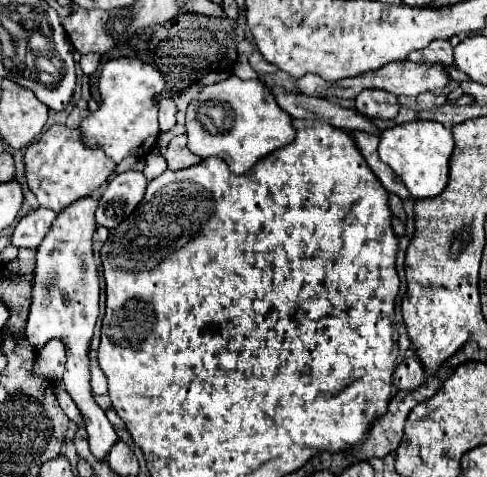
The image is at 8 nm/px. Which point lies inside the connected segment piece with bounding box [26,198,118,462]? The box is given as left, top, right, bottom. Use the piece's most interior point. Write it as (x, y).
(64, 305)

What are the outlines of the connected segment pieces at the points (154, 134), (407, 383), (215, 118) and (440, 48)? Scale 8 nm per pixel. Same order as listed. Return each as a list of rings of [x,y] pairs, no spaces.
[[[114,58],[114,60],[108,60],[102,66],[102,72],[100,72],[102,104],[90,118],[84,118],[82,124],[80,124],[80,130],[84,132],[84,142],[88,146],[104,148],[104,152],[116,164],[120,164],[128,154],[130,156],[144,156],[144,150],[148,154],[152,150],[156,138],[158,138],[158,132],[160,132],[160,128],[158,128],[158,104],[154,102],[154,96],[158,96],[162,90],[164,90],[164,78],[162,78],[158,68],[154,68],[150,64],[144,64],[138,58]]]
[[[416,356],[404,358],[396,366],[394,376],[392,376],[392,384],[396,386],[396,390],[416,390],[418,386],[424,384],[424,380],[426,380],[426,374]]]
[[[230,76],[218,84],[204,86],[186,110],[188,150],[200,158],[218,156],[226,160],[232,174],[246,174],[266,154],[288,146],[296,138],[292,118],[278,108],[268,86],[260,80]]]
[[[434,40],[426,48],[412,52],[408,56],[408,60],[412,60],[412,62],[440,62],[440,64],[446,64],[446,66],[454,66],[452,46],[450,46],[448,40]]]

